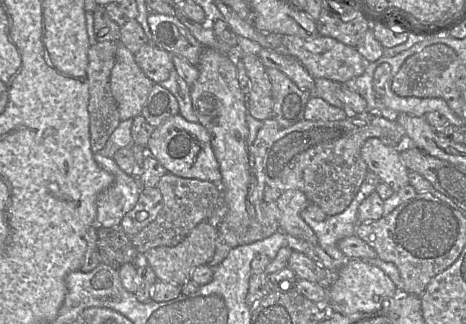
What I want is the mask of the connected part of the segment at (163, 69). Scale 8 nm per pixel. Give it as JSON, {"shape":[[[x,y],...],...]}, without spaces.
{"shape":[[[154,43],[144,44],[135,54],[138,66],[154,83],[160,83],[169,78],[175,68],[172,54],[155,46]]]}

